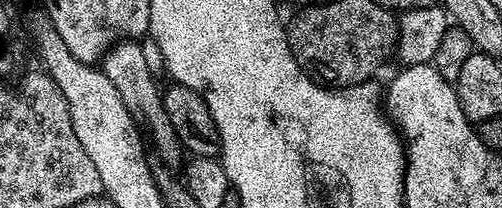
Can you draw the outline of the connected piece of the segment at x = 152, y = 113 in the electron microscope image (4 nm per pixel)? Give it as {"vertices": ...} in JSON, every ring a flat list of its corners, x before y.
{"vertices":[[123,41,115,43,100,60,100,70,103,75,116,85,116,93,120,93,122,103,129,109,135,120,150,134,150,139,154,142,157,158,167,165,175,165,184,156,184,148,178,139,177,133,168,119,168,113,164,113,162,104,162,94,160,86,154,80,154,75,150,72,150,63,146,60,146,55,142,52,143,44,138,41]]}

